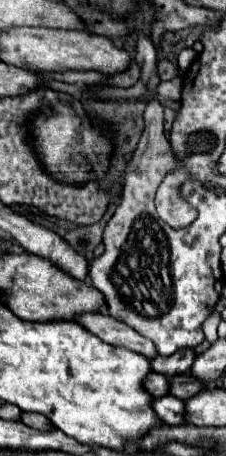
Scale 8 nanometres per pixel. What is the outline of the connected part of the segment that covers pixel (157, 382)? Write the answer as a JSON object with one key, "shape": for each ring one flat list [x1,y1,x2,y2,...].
{"shape":[[150,374,144,382,146,390,154,396,154,398,162,398,162,396,168,396,170,390,166,390,166,382,170,382,170,378,166,378,164,374]]}

